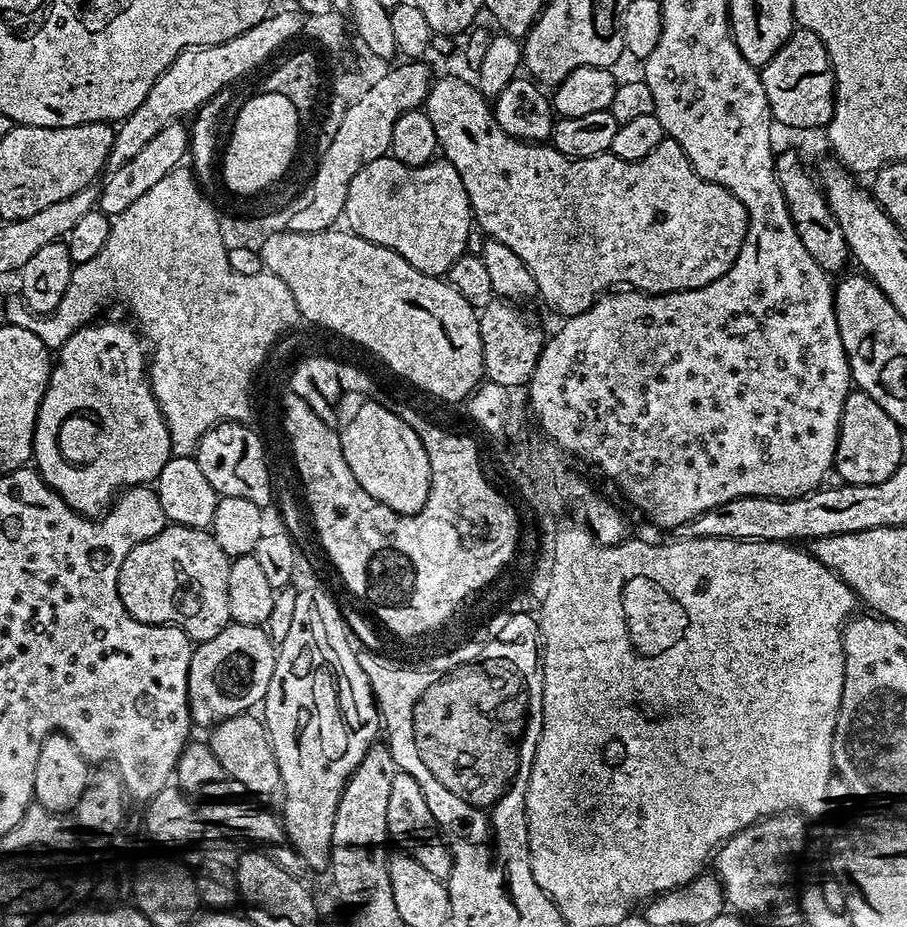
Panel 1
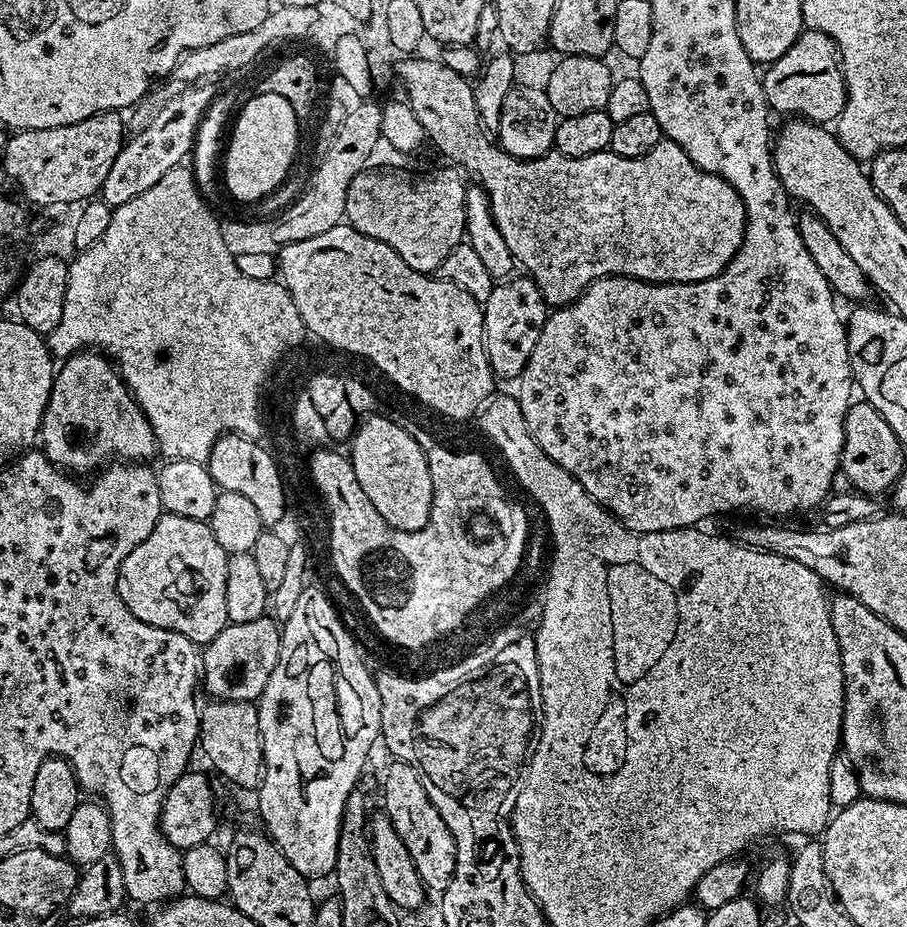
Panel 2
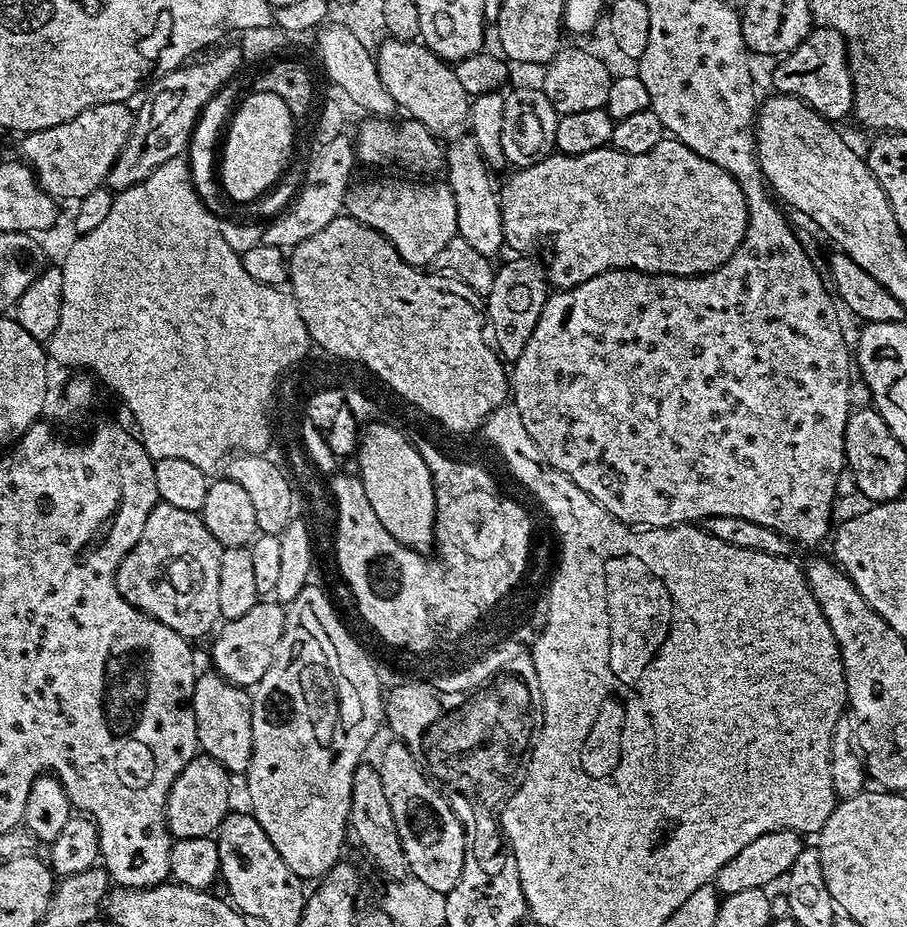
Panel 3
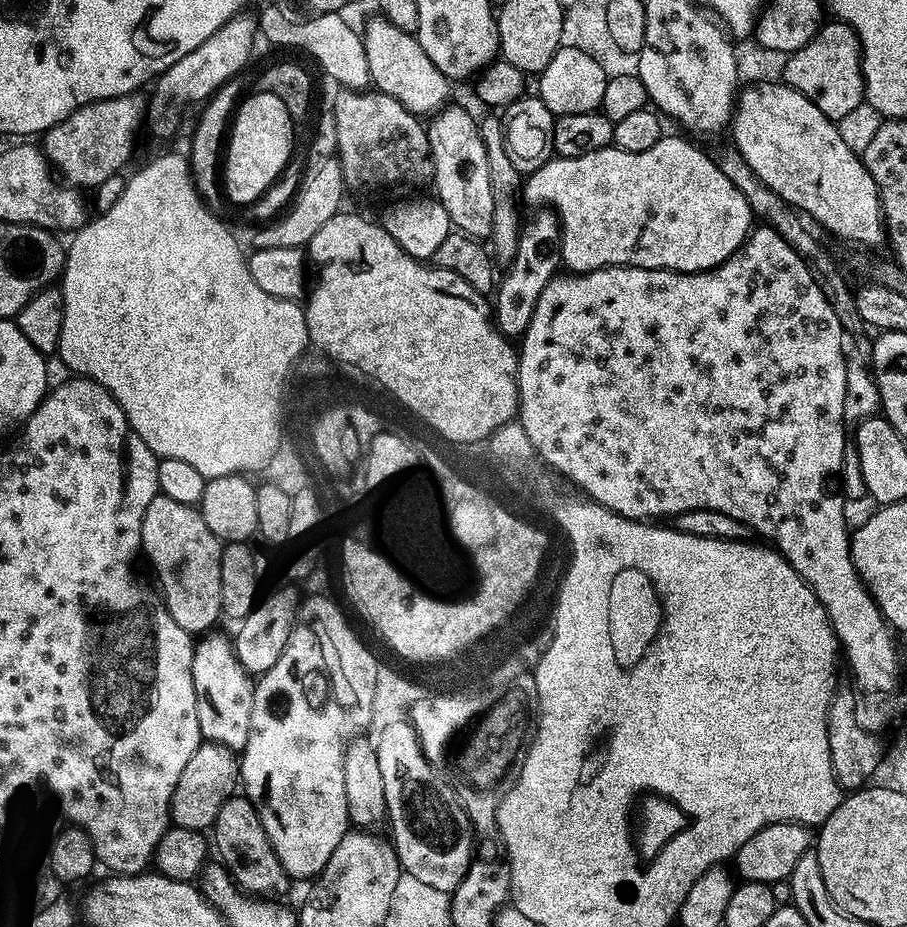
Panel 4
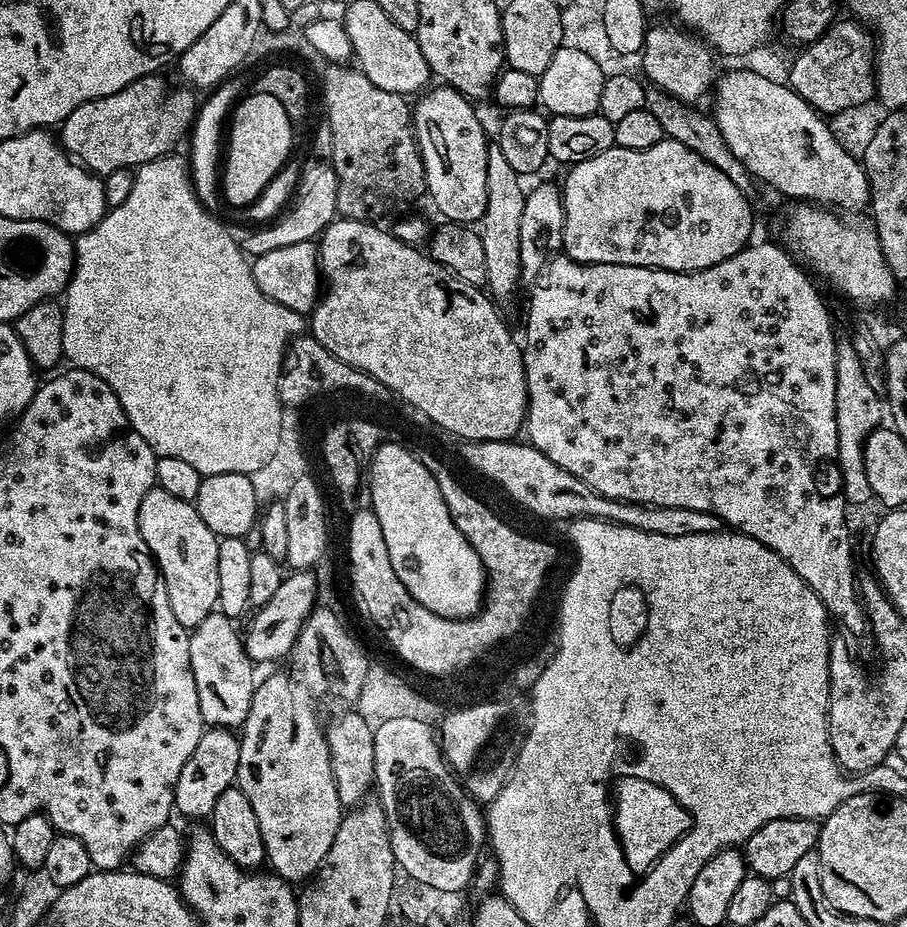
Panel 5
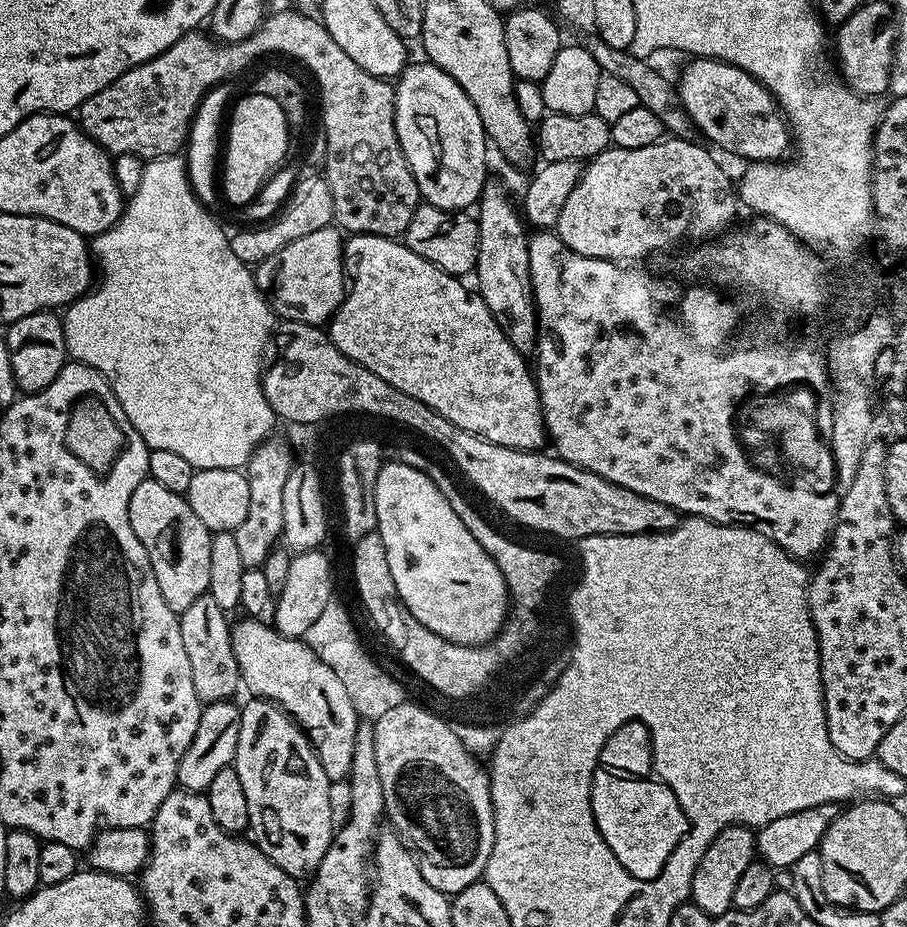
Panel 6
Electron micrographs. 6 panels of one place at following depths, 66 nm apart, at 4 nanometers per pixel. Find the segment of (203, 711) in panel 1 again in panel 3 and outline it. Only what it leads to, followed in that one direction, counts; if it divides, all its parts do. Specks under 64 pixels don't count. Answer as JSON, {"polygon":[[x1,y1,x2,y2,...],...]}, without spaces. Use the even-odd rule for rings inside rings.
{"polygon":[[258,602,249,612,242,614,240,620,227,621,215,633,216,641,212,644,215,671,229,684,237,684,239,688,248,690,255,686,276,656,276,648,284,637,285,615,285,605,279,602]]}

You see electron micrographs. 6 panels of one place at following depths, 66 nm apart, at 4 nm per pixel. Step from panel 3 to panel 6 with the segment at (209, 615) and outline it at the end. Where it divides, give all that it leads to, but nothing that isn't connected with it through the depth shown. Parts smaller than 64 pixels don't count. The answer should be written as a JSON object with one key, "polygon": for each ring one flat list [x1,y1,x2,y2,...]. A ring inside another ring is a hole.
{"polygon":[[151,478,141,480,138,490,130,497,130,526,138,534,138,542,154,566,154,578,158,578,158,590,166,598,166,606,177,614,188,609,193,602,205,595,210,586,210,542,213,533,190,510,187,499,166,486,158,486]]}

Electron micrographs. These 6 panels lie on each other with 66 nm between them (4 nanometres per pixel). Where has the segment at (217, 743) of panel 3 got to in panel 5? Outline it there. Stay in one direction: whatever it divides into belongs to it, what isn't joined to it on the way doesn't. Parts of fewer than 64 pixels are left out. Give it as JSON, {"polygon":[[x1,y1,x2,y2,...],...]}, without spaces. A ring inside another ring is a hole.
{"polygon":[[214,611,206,614,196,628,189,631,190,670,194,670,194,686,198,686,198,706,205,725,214,728,239,729,250,714,250,702,258,683,254,662,244,650,241,633,236,633,233,617]]}

